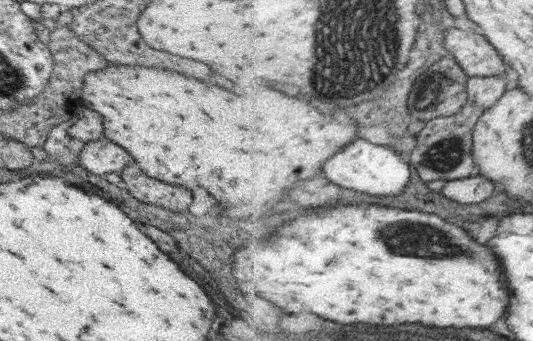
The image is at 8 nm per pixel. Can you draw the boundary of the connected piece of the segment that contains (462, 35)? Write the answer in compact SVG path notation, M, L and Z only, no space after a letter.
M453 27L446 33L444 45L470 77L494 80L510 70L500 51L482 31Z

